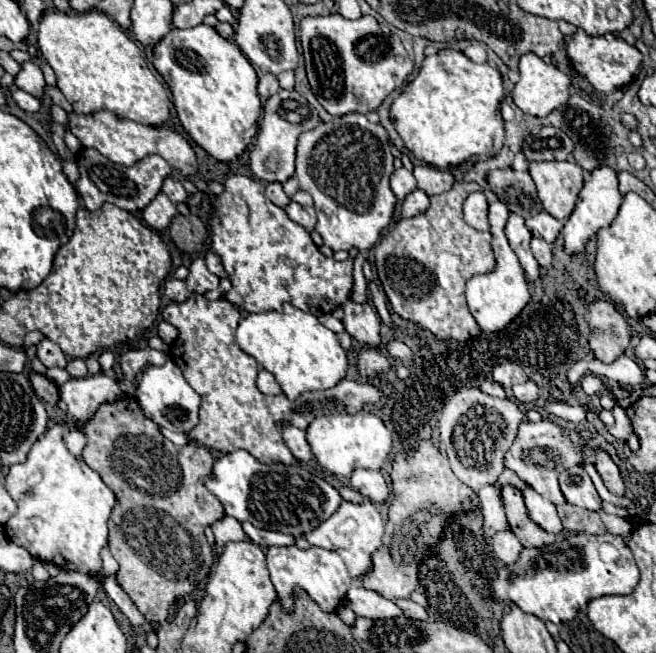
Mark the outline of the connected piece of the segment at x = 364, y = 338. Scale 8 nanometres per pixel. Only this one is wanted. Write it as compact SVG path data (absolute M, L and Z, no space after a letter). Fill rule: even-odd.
M346 300L342 308L344 308L342 322L346 332L358 342L378 348L382 342L380 342L380 318L376 308L370 302L356 304L352 300Z

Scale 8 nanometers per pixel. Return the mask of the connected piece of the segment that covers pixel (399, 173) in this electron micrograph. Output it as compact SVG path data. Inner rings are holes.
M400 168L390 176L390 186L392 186L392 192L396 194L396 198L402 202L410 192L416 190L416 180L414 180L412 172L408 172L406 168Z

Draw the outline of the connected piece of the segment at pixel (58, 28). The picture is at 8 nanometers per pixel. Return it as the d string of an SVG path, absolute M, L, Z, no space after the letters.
M98 10L44 14L38 28L38 50L56 72L58 88L78 114L112 110L144 126L160 126L170 118L168 92L150 72L144 52L106 14Z

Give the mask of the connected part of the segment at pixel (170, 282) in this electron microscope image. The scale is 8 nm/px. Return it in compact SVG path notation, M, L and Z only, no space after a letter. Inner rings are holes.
M168 278L166 284L164 284L164 294L172 300L172 302L184 302L190 292L186 288L186 282L184 280L178 280L178 278Z

